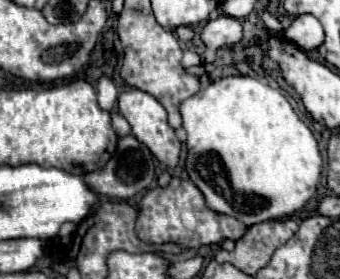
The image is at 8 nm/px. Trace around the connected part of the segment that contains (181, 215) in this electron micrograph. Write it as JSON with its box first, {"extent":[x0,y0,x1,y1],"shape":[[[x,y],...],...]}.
{"extent":[135,179,247,249],"shape":[[[171,179],[167,187],[155,187],[145,193],[139,203],[141,213],[135,225],[137,237],[151,245],[177,243],[183,249],[197,249],[209,243],[221,243],[225,239],[237,241],[245,235],[247,227],[229,215],[221,215],[211,211],[205,205],[205,197],[189,179]]]}

